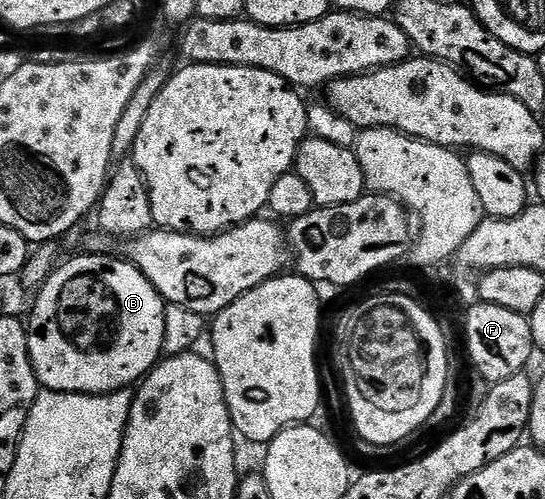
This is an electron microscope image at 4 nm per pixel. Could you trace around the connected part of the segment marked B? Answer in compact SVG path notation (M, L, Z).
M85 252L79 253L79 255L79 258L74 258L71 262L63 261L50 273L45 284L37 291L38 299L34 302L34 311L30 314L30 322L28 318L28 352L38 381L47 390L65 394L114 394L117 390L124 390L141 383L142 379L158 365L163 357L166 344L164 316L168 303L165 298L158 295L158 289L137 270L134 263L125 257L114 258L115 256L110 254L87 254Z

